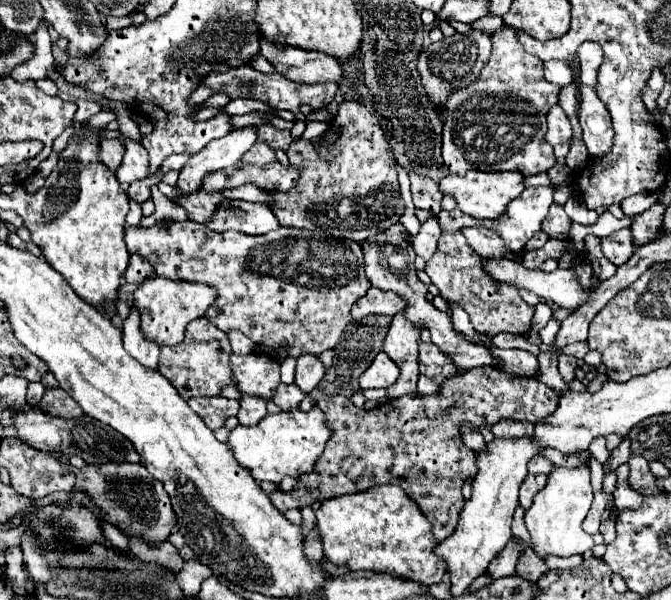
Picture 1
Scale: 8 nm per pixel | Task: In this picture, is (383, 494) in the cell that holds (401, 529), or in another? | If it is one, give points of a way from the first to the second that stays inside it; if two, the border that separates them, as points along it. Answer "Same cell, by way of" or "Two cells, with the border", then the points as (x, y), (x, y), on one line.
Same cell, by way of (408, 506)

